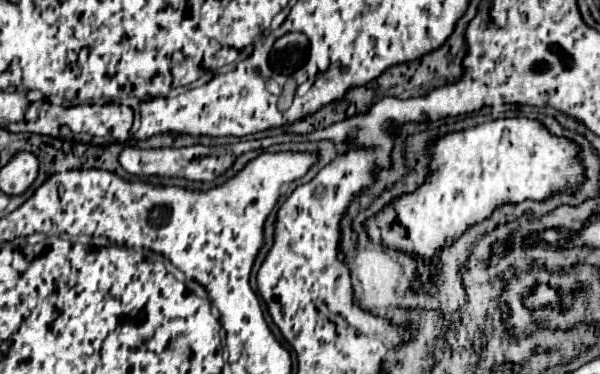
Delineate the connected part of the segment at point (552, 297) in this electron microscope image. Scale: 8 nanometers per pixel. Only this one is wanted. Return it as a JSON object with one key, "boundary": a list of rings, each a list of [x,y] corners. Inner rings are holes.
{"boundary":[[[539,286],[537,292],[527,298],[527,306],[531,306],[531,308],[547,306],[547,304],[557,304],[557,302],[559,302],[559,294],[557,294],[557,290],[553,290],[549,286]]]}

